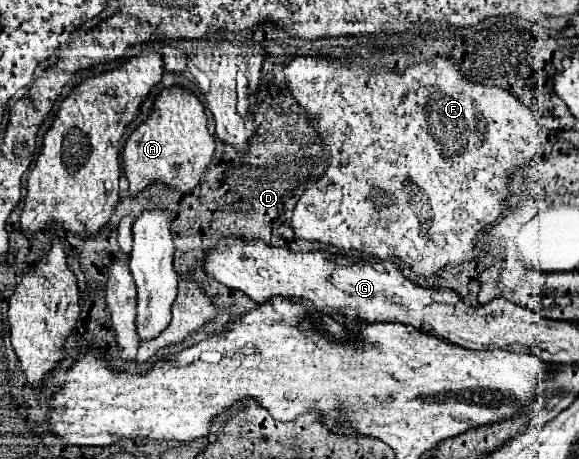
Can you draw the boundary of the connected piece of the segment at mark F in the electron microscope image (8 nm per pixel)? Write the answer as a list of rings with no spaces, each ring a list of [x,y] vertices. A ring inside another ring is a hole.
[[[299,57],[285,67],[285,75],[289,81],[291,95],[309,113],[309,123],[313,127],[319,127],[319,135],[323,137],[323,149],[329,153],[329,167],[325,175],[301,195],[301,199],[293,209],[291,229],[297,239],[321,241],[325,245],[333,245],[343,251],[359,251],[363,257],[373,255],[373,259],[379,261],[399,257],[407,267],[413,269],[413,273],[417,273],[427,281],[433,279],[447,265],[461,265],[481,257],[481,251],[475,247],[475,239],[481,235],[481,231],[487,225],[495,223],[499,215],[507,209],[507,197],[511,195],[509,177],[517,169],[533,163],[541,151],[541,125],[531,109],[527,109],[517,97],[513,97],[505,89],[471,87],[469,81],[461,75],[461,69],[445,57],[435,57],[433,61],[409,67],[403,75],[397,73],[395,69],[381,69],[371,73],[367,71],[367,63],[341,63],[335,59]]]

